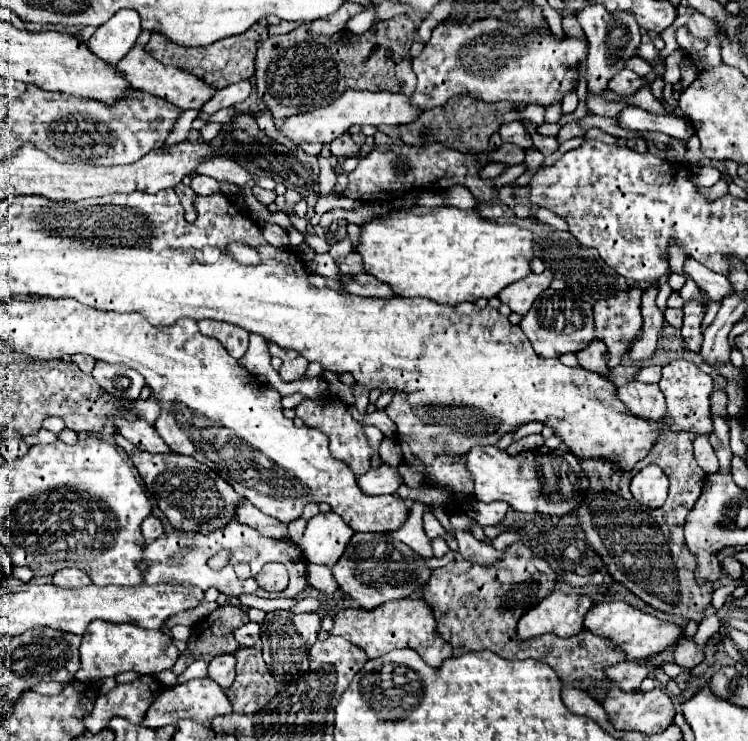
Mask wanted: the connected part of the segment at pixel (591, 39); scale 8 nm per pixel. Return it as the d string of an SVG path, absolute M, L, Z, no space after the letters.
M586 2L584 8L576 12L576 18L588 38L588 90L594 94L600 94L608 88L608 80L624 68L624 62L634 56L636 48L640 46L640 26L632 12L628 10L616 10L608 12L604 6L596 2Z

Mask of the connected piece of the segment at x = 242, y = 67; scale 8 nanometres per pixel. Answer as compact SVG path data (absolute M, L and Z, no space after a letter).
M256 24L250 30L246 30L244 34L230 36L230 38L224 38L220 42L214 42L214 44L208 44L208 46L198 46L198 48L184 48L184 46L174 46L174 42L168 42L168 38L164 38L164 34L154 32L150 36L150 42L146 44L146 50L156 60L160 60L162 64L182 68L182 70L198 76L206 84L214 86L216 90L220 90L220 88L224 88L228 84L234 84L234 82L238 82L242 78L254 76L256 50L266 38L268 38L268 30L264 26L260 26L260 24Z

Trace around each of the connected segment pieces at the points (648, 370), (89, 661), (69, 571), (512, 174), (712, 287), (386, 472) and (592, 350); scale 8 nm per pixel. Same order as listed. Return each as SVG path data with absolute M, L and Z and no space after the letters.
M646 366L642 368L634 380L640 380L640 382L658 382L660 380L660 372L662 372L662 366Z
M104 620L90 622L80 644L80 670L76 678L80 682L94 682L120 672L134 670L138 674L160 674L176 664L178 648L172 644L172 638L162 630L146 630L134 624L110 624Z
M64 568L54 574L54 584L60 588L82 588L90 582L92 580L88 578L88 574L84 574L84 570L78 568Z
M524 164L508 166L508 168L498 176L498 178L494 178L494 188L498 190L498 188L502 188L502 186L506 186L506 184L514 182L518 176L522 176L522 174L524 174L524 170L526 170L526 166L524 166Z
M688 258L684 262L684 272L688 272L696 280L700 290L704 290L712 302L722 302L724 296L728 296L732 292L732 284L728 284L726 276L720 276L720 274L708 270L706 266L700 266L696 260Z
M382 464L378 470L370 470L364 476L358 476L358 486L364 494L394 494L400 486L400 480L394 468Z
M592 340L588 348L576 352L578 364L586 370L592 370L596 374L606 376L610 370L606 368L606 344L602 340Z

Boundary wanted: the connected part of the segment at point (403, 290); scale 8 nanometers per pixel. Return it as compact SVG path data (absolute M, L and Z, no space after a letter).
M454 206L410 208L366 222L362 226L358 252L366 272L390 284L398 296L420 296L438 304L456 306L462 302L476 302L478 298L494 298L504 286L532 274L530 262L534 258L534 238L530 230L514 224L498 224L496 220L482 218L476 210L460 210Z

